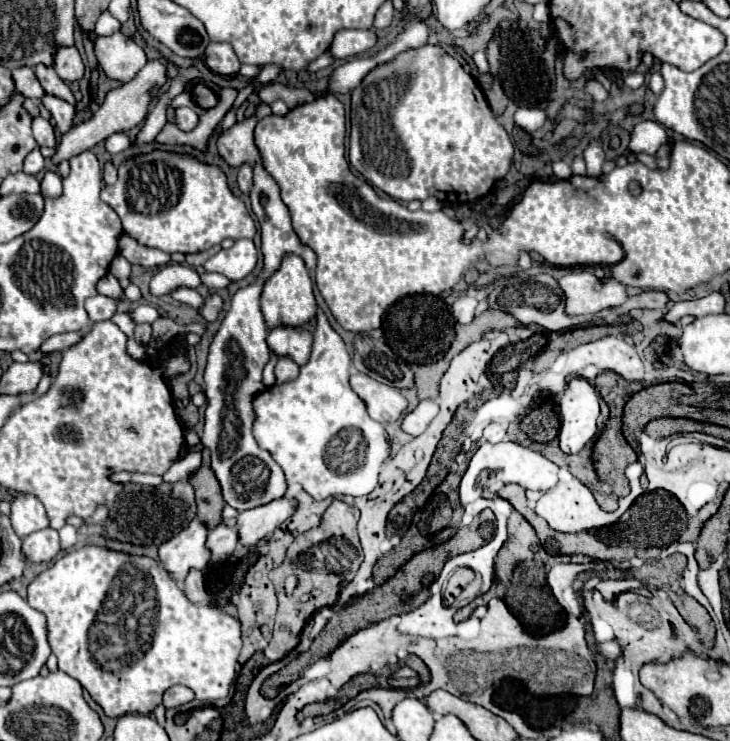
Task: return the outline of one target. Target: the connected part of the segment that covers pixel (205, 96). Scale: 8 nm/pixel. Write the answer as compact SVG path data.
M195 83L191 89L191 99L197 103L201 109L213 109L219 103L219 97L205 85L205 83Z

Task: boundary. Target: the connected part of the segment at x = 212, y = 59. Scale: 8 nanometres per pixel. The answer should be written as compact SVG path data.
M209 43L205 49L205 63L219 75L235 75L241 65L229 43Z

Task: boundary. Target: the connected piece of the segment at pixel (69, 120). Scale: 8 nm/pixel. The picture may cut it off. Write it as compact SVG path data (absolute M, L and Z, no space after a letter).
M45 93L41 97L41 103L47 107L47 111L53 115L55 119L55 125L61 133L67 133L71 127L73 127L73 117L75 117L75 107L71 103L67 103L65 99L61 97L55 97L55 95L49 95Z

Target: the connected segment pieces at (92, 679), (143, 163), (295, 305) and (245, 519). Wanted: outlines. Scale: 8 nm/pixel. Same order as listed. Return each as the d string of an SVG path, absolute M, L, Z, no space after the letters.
M83 547L77 551L69 551L65 553L53 567L45 569L41 575L37 575L33 579L33 583L29 585L29 605L37 611L41 611L47 617L47 627L49 627L49 643L53 653L57 655L59 661L59 669L65 671L69 677L77 679L93 697L93 701L103 709L103 713L107 717L121 717L127 713L139 713L139 715L149 715L153 713L153 709L161 703L163 691L173 687L173 685L185 685L195 693L195 699L209 703L221 697L227 697L229 693L229 685L235 679L235 665L237 665L237 657L241 651L241 631L239 631L239 621L211 605L205 607L197 607L191 601L187 601L187 597L183 595L183 591L177 587L177 583L169 577L169 573L159 565L157 559L149 559L149 557L135 557L135 555L127 555L127 553L115 553L115 551L107 551L103 547Z
M153 151L125 161L119 167L117 183L105 185L101 199L119 215L123 229L133 239L165 253L199 253L227 237L253 239L257 233L245 203L229 191L225 175L187 155Z
M287 255L281 263L281 269L271 275L271 279L265 281L263 293L261 293L261 311L265 317L265 323L275 329L275 327L303 327L307 325L315 313L317 313L317 303L313 297L313 283L309 279L309 273L305 269L305 263L297 255Z
M277 499L265 507L255 507L253 511L243 511L237 517L237 535L239 543L247 549L255 547L261 539L271 535L297 507L295 499Z

